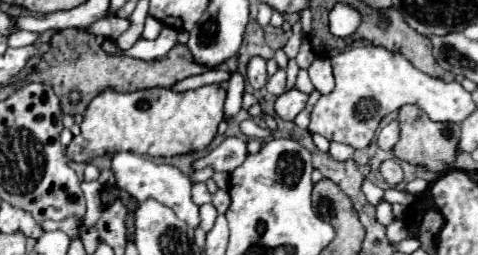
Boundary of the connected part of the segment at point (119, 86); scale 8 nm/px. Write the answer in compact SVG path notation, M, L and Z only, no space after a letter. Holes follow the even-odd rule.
M62 29L56 31L50 39L50 49L42 57L42 83L48 83L54 93L60 97L62 111L76 115L84 113L88 103L106 87L112 87L116 91L136 91L136 89L148 89L148 87L172 87L174 83L192 77L202 75L210 71L206 65L200 65L194 61L190 49L182 43L176 43L162 59L154 61L142 61L128 55L110 55L102 49L106 37L92 35L88 29ZM78 89L82 93L82 101L78 105L68 103L68 91Z

